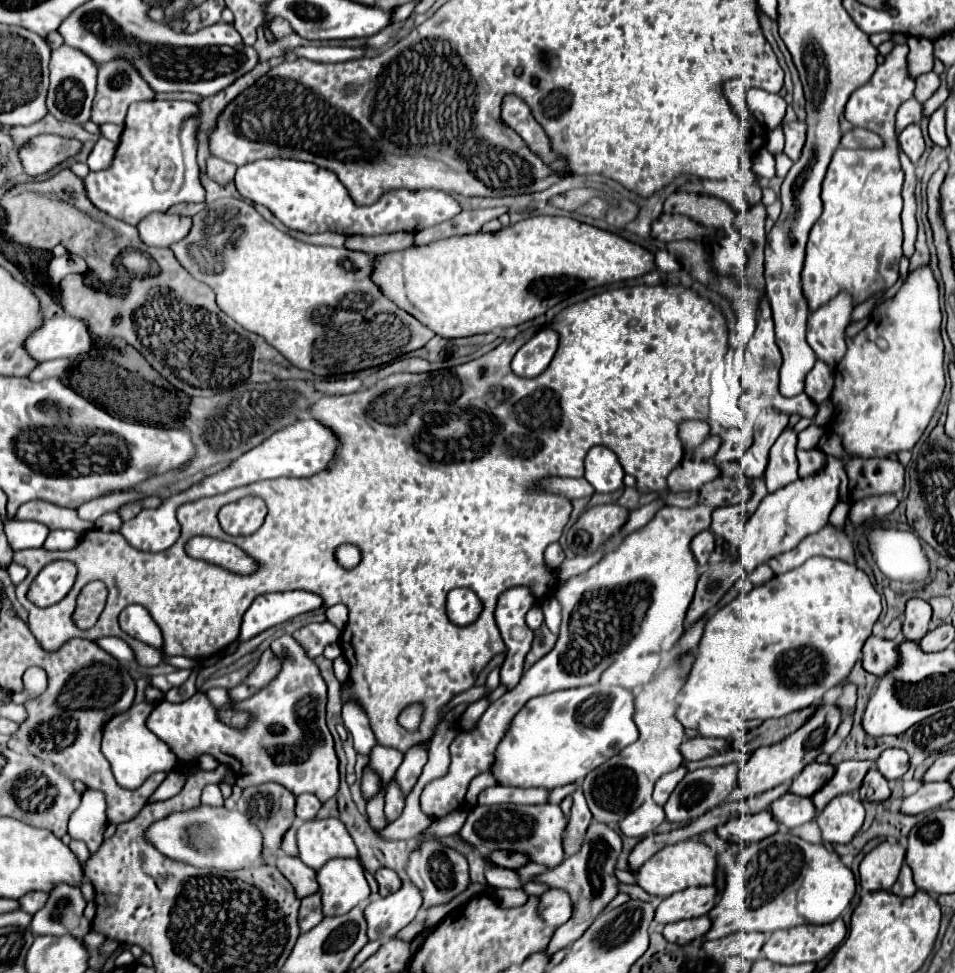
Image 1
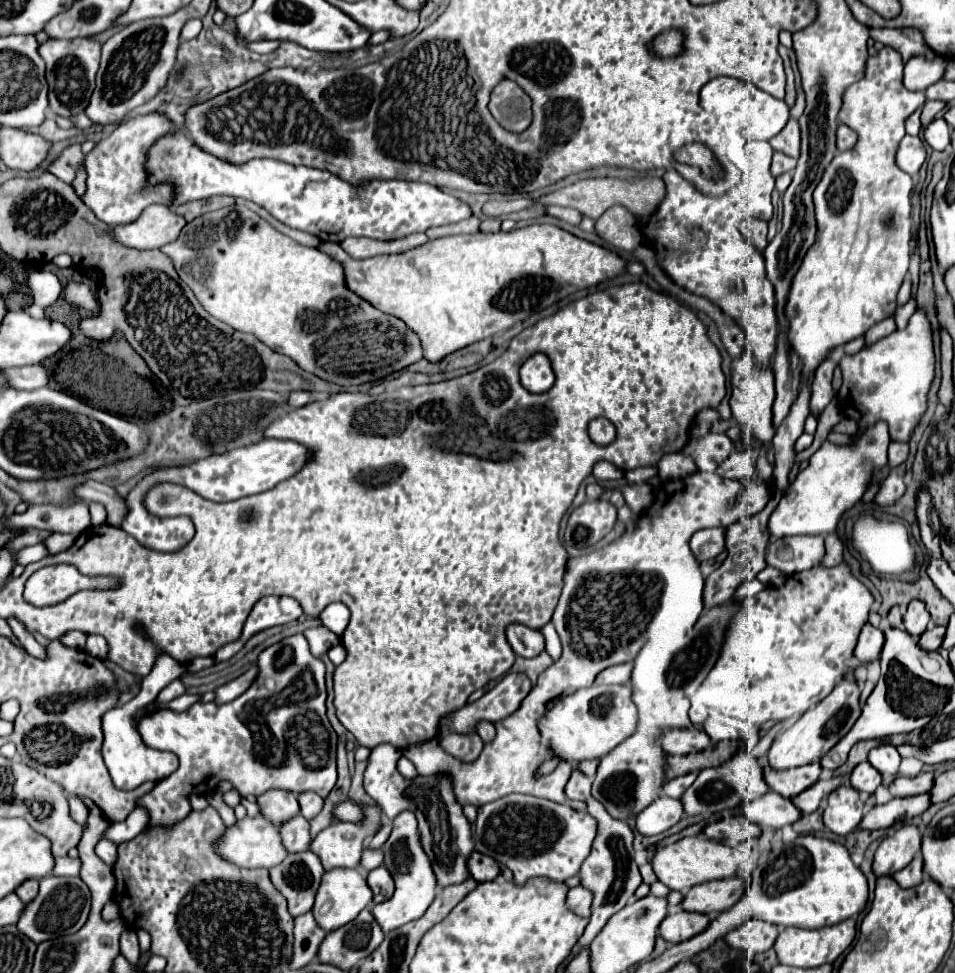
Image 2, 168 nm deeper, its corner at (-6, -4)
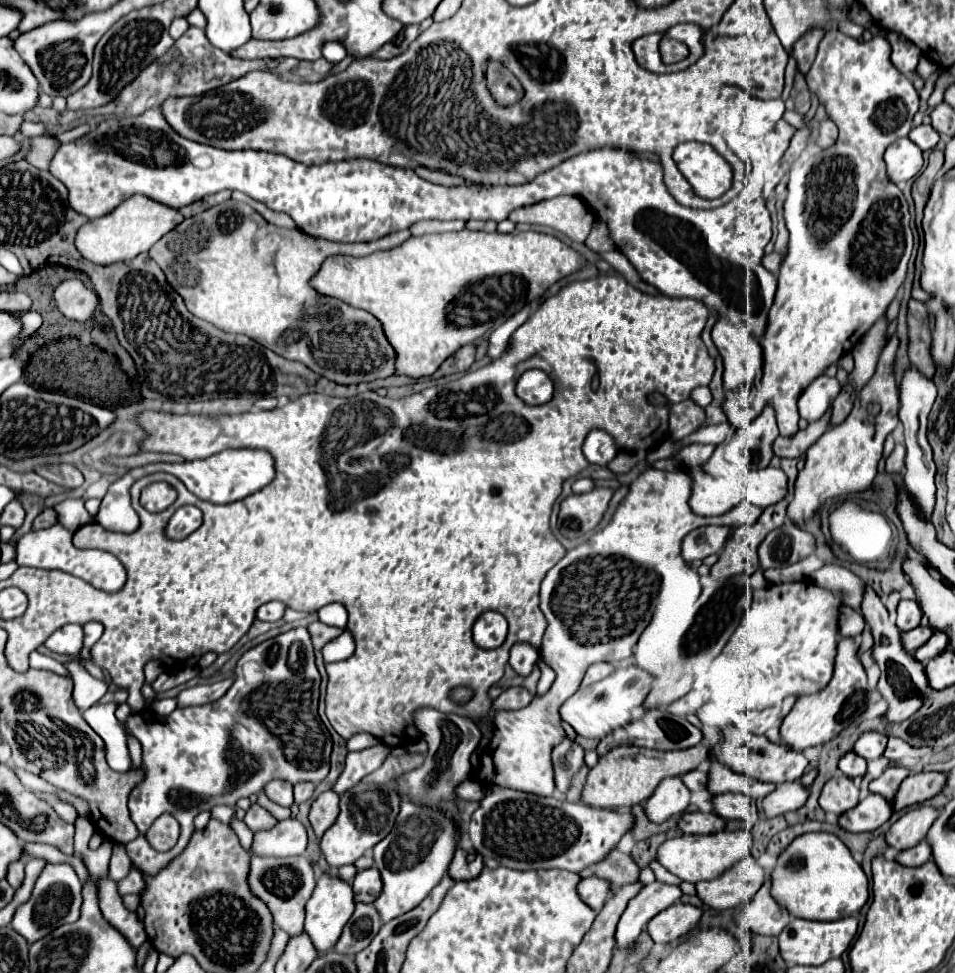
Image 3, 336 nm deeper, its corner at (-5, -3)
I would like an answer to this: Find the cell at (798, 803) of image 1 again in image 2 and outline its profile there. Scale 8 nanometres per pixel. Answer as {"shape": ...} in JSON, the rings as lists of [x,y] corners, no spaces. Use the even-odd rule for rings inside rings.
{"shape":[[[768,792],[756,800],[742,802],[742,810],[754,824],[760,824],[760,828],[782,828],[802,816],[790,800],[784,800],[776,792]]]}

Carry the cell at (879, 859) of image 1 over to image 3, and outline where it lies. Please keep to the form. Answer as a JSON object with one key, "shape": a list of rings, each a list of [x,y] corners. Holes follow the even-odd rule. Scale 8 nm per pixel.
{"shape":[[[919,807],[919,809],[905,813],[887,831],[887,835],[885,835],[887,845],[891,849],[895,849],[897,853],[905,851],[909,847],[915,847],[915,843],[919,843],[927,835],[935,817],[937,817],[937,809],[933,809],[933,807]]]}

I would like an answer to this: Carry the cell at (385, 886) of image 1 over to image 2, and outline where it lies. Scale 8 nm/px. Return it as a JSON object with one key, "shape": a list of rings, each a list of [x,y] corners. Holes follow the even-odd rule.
{"shape":[[[384,866],[374,868],[368,874],[366,882],[368,882],[368,886],[370,886],[372,894],[374,894],[374,898],[372,898],[374,904],[380,904],[380,902],[388,900],[392,896],[392,892],[394,892],[394,880],[392,880],[392,876],[388,874],[388,870]]]}

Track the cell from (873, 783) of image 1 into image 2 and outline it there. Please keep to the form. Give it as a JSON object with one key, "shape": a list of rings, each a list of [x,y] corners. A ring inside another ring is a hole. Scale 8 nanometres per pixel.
{"shape":[[[864,762],[864,764],[856,764],[856,768],[852,770],[850,784],[860,792],[874,794],[874,790],[882,784],[882,778],[868,762]]]}

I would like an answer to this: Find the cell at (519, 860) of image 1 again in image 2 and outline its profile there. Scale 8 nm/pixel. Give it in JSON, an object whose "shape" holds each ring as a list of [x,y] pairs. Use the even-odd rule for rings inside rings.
{"shape":[[[472,852],[472,856],[468,858],[468,872],[476,882],[488,882],[500,874],[500,866],[490,856]]]}

